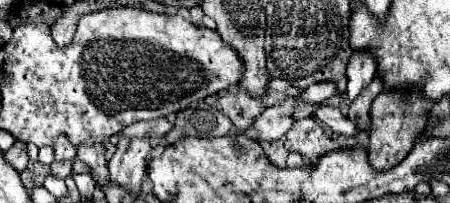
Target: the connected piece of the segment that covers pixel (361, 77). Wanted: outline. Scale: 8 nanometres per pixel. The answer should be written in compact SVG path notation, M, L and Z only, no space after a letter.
M354 51L348 63L348 99L356 99L360 91L374 79L376 75L376 57L374 51Z

